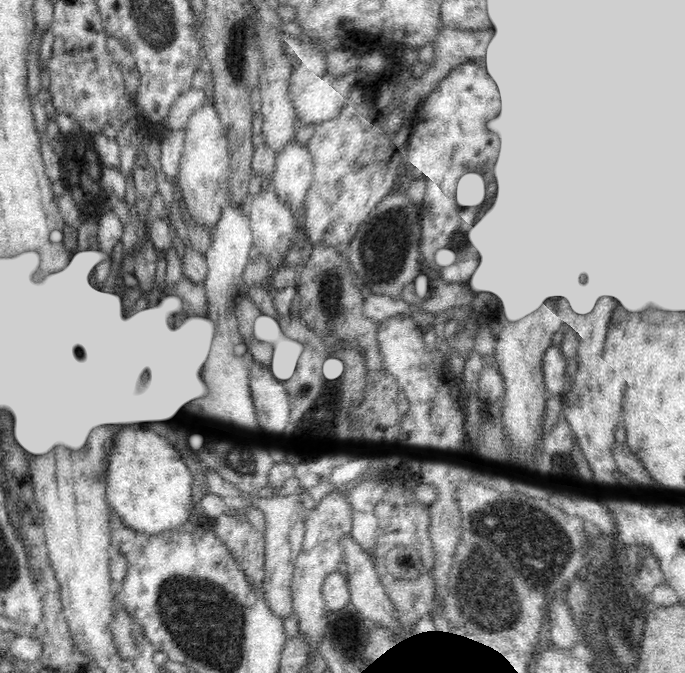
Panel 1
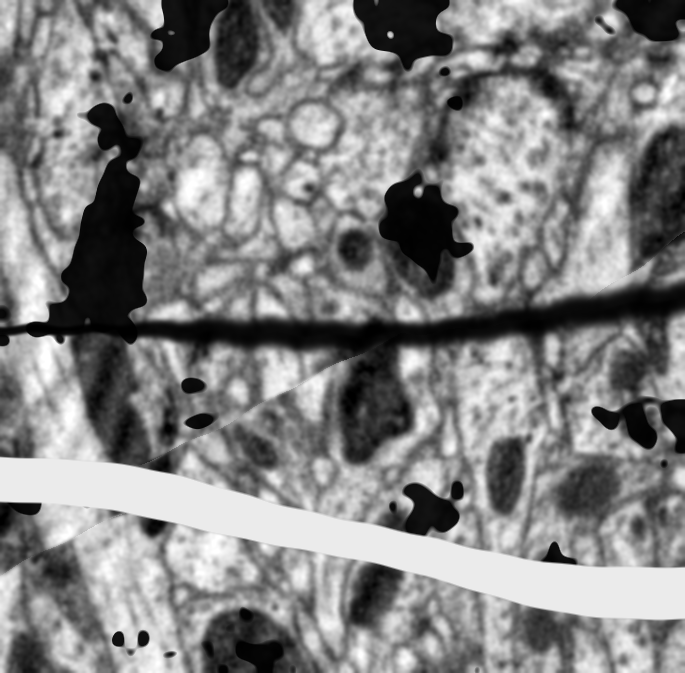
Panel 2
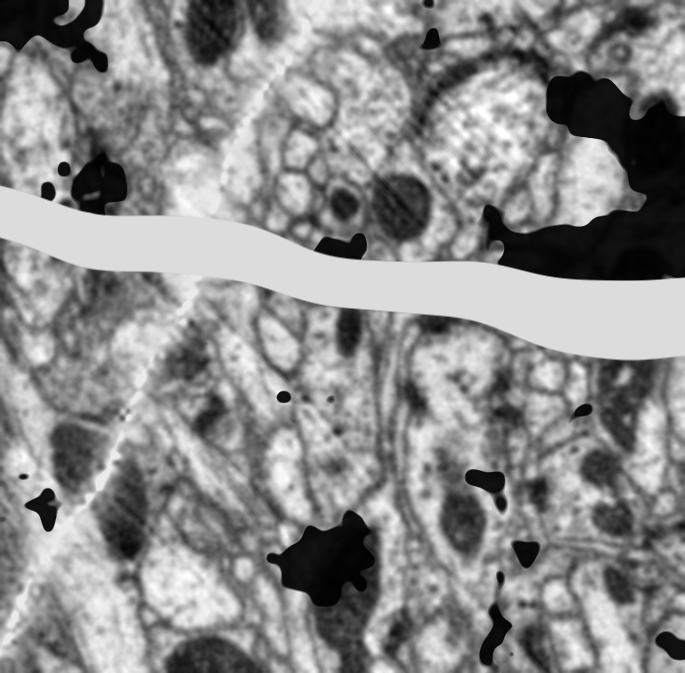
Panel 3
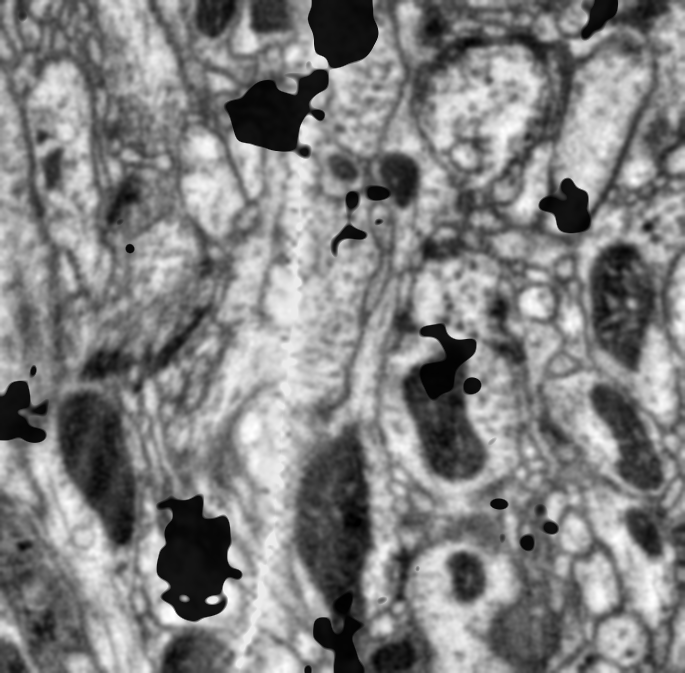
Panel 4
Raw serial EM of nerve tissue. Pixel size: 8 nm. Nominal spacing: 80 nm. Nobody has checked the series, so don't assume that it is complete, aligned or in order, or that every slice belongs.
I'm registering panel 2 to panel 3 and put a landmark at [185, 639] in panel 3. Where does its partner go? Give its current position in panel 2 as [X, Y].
[216, 615]

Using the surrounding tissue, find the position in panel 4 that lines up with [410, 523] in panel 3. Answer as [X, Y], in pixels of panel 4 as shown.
[389, 456]

